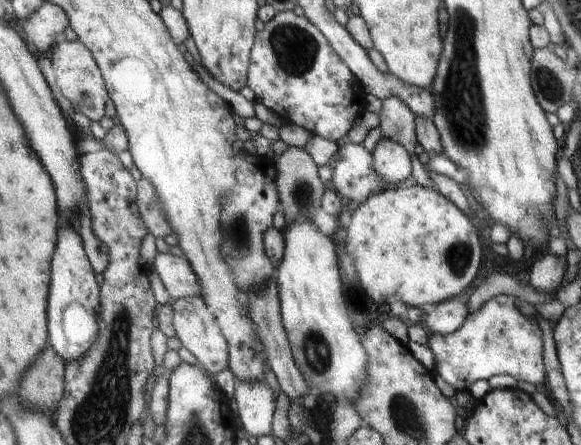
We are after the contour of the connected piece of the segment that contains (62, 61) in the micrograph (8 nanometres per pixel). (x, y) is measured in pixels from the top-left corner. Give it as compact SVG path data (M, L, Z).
M63 38L58 46L50 54L54 65L57 83L64 96L69 99L77 112L87 115L92 122L99 122L105 114L105 100L107 100L107 92L105 92L105 84L101 78L100 68L95 64L95 55L91 52L91 48L85 42L69 41Z

